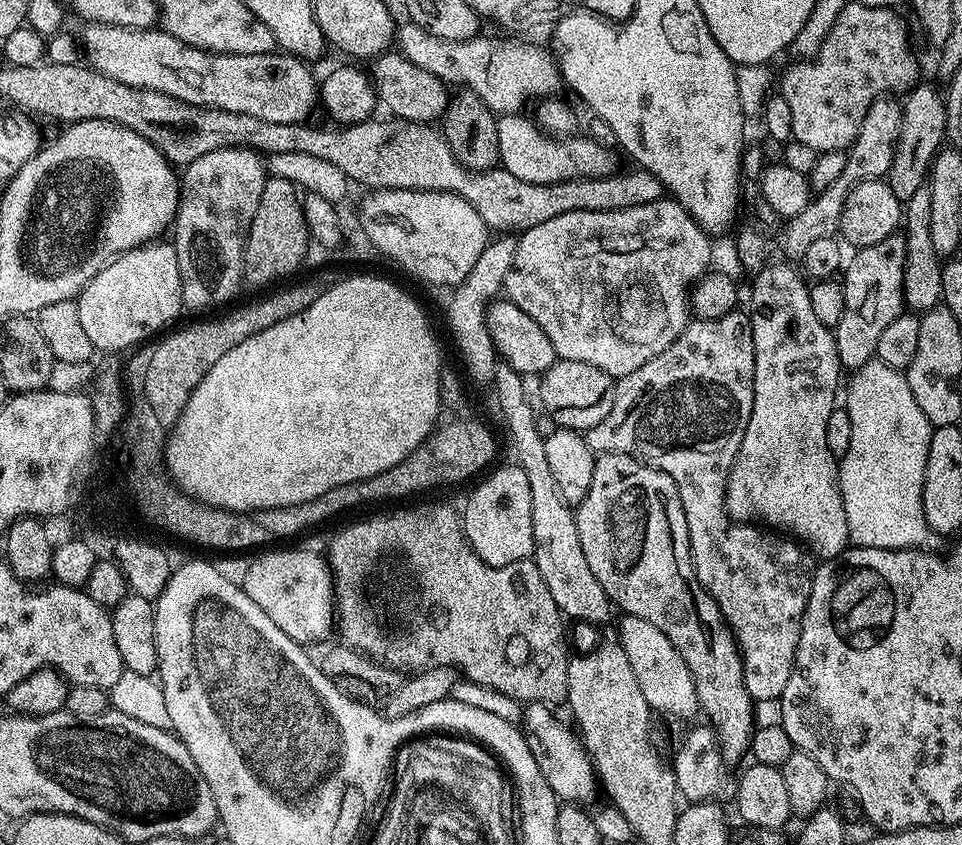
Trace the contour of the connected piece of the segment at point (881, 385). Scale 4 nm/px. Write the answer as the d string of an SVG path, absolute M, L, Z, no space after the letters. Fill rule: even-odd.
M870 359L861 368L855 369L851 373L852 381L847 381L848 401L846 407L850 414L850 423L854 426L852 437L850 437L850 450L846 450L844 456L839 457L838 471L840 474L840 493L842 502L846 506L846 522L848 523L849 541L857 548L918 548L928 550L933 547L934 533L932 527L926 522L926 514L922 506L922 486L924 485L924 475L926 474L926 454L930 450L930 438L932 437L933 424L922 414L922 409L918 406L914 394L910 391L910 382L907 375L901 369L886 366L881 360Z

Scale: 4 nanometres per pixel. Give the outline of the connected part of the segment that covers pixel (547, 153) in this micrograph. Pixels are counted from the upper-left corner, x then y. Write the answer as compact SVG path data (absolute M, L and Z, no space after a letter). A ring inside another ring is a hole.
M504 114L496 121L498 126L499 163L514 178L522 178L522 182L531 184L560 184L563 180L583 180L585 177L610 176L617 171L616 156L604 144L596 140L587 140L583 134L557 138L541 131L533 119L524 117L524 114Z

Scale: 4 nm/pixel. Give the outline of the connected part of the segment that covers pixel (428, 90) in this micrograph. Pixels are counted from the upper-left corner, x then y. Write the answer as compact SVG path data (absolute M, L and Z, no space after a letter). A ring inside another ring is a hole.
M389 50L375 57L370 64L370 79L376 90L377 101L383 107L385 104L395 119L409 120L415 124L432 124L439 121L448 109L449 85L434 78L434 74L411 64L399 51Z

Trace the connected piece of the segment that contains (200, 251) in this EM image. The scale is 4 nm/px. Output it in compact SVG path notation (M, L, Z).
M223 148L202 154L202 158L187 164L183 172L178 180L180 204L174 217L174 243L182 278L184 308L216 308L226 303L242 285L244 243L250 222L254 222L254 214L258 214L258 198L262 196L262 186L266 179L266 164L261 153L253 148Z

